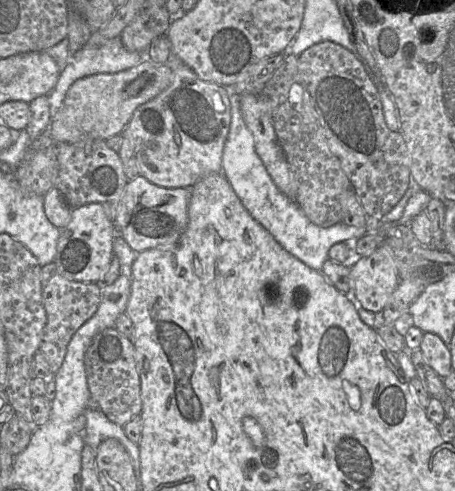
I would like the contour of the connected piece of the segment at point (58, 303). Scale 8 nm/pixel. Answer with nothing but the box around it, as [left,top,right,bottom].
[39,273,101,374]

